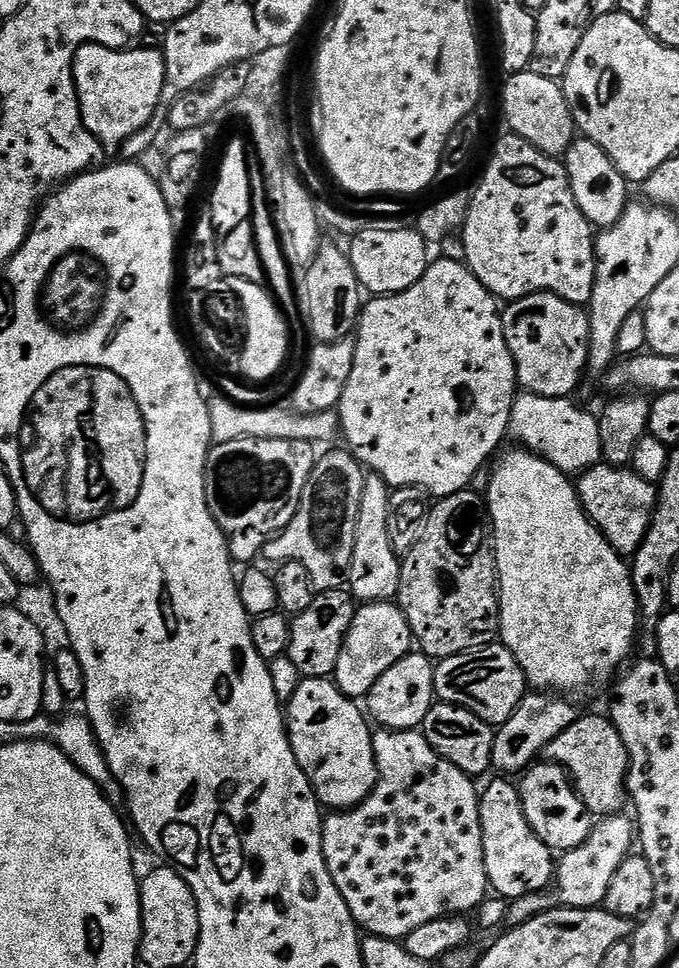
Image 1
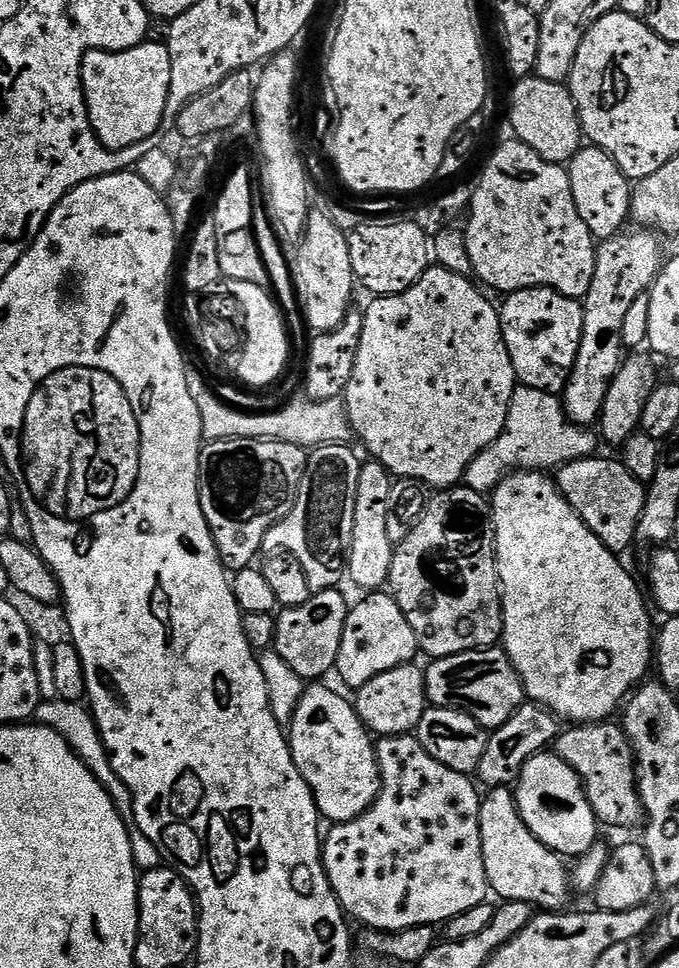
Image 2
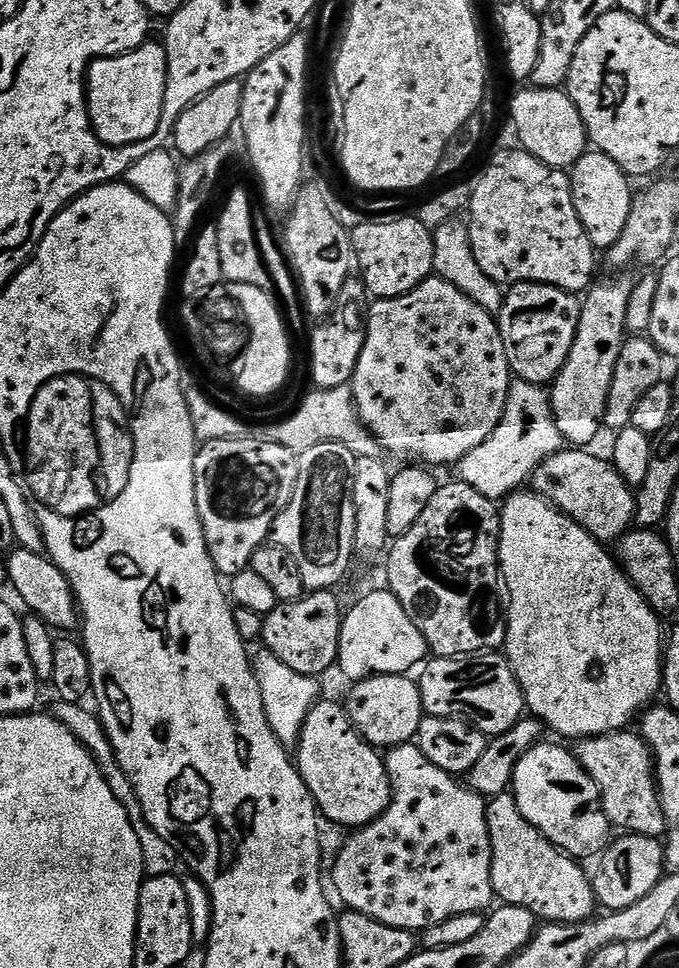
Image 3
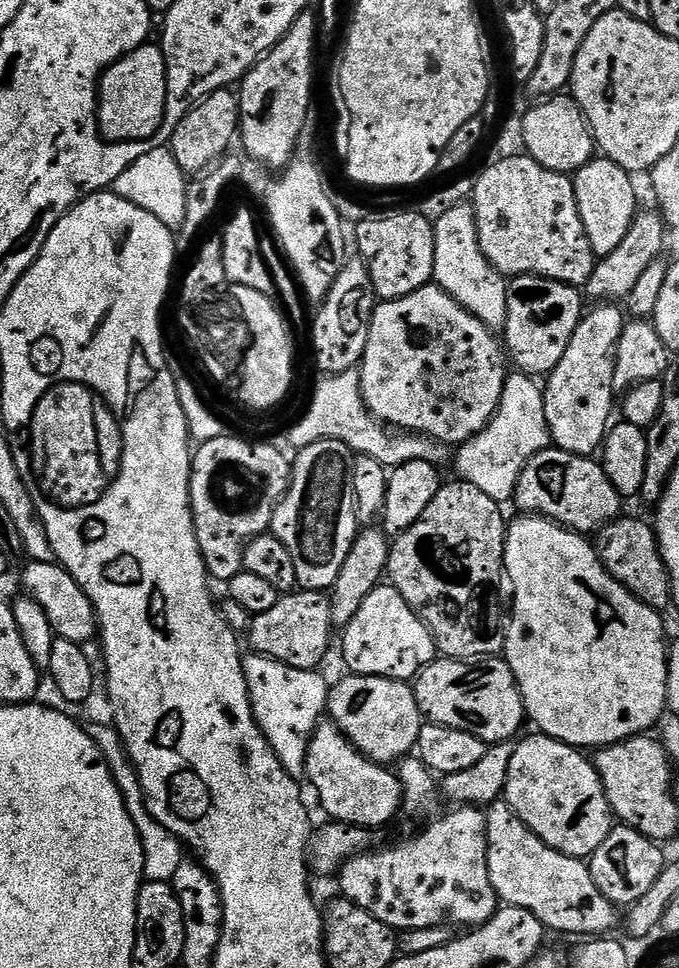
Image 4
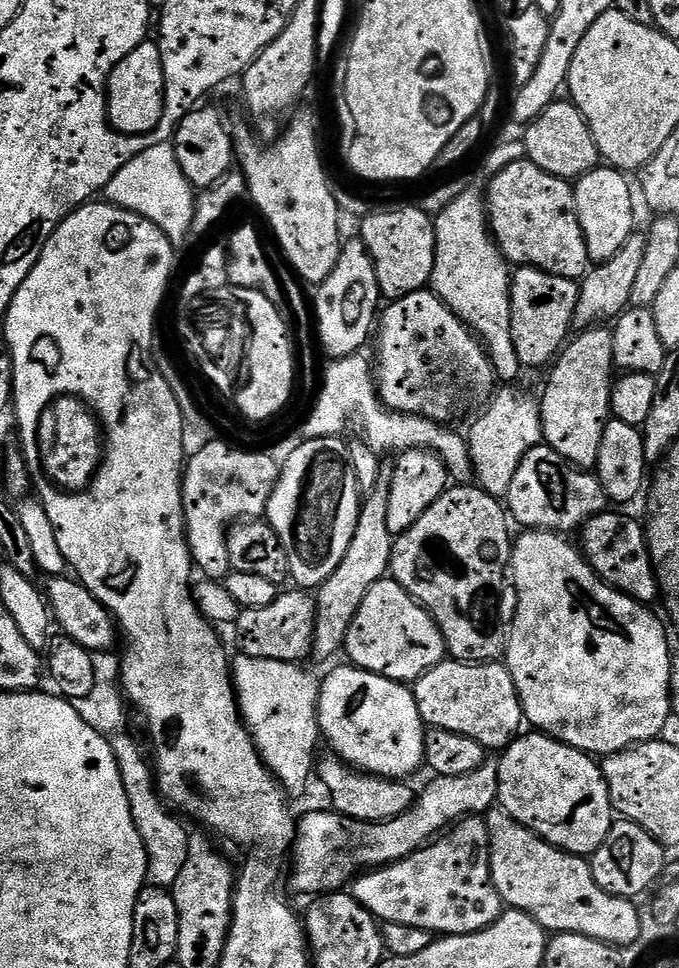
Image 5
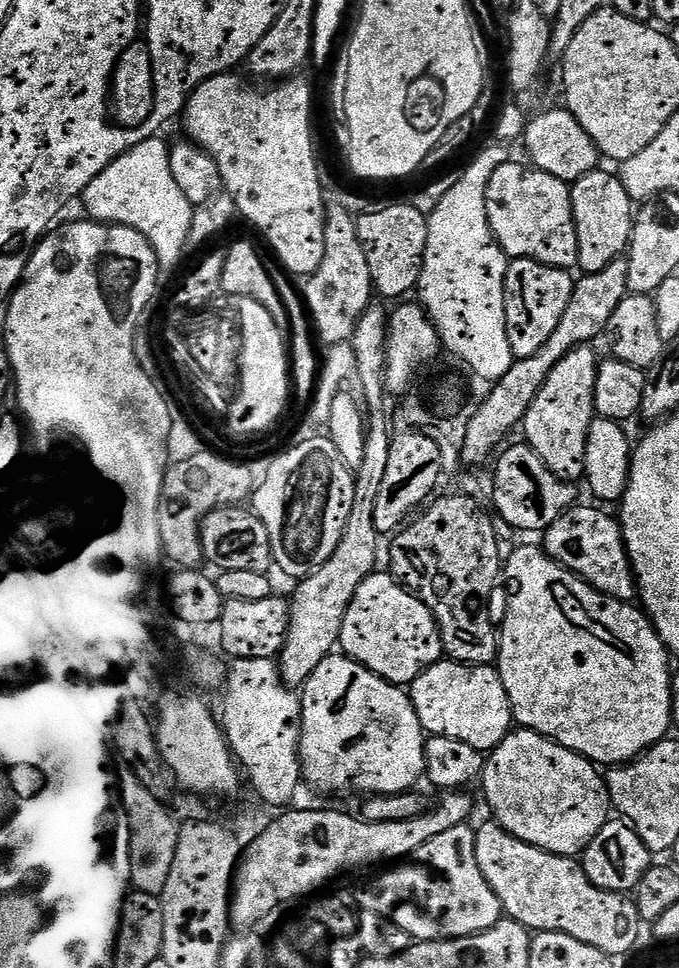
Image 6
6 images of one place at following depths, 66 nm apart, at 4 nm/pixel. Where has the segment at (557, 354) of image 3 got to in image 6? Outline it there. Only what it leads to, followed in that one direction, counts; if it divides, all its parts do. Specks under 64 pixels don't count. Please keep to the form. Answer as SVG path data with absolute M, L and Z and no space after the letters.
M513 259L509 263L507 293L511 303L521 304L528 315L512 314L508 318L510 342L517 358L525 360L541 352L558 330L558 324L562 322L562 316L566 314L566 308L572 301L572 291L576 289L576 280L572 275L569 269L555 268L537 260Z

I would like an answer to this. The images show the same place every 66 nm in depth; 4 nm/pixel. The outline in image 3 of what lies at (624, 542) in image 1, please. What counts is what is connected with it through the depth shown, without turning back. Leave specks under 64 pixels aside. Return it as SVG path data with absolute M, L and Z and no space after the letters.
M563 450L546 458L536 468L530 479L531 491L548 501L552 507L571 516L582 530L589 532L593 538L600 541L601 544L608 546L613 542L619 542L627 532L633 527L636 518L636 493L633 485L628 484L618 474L618 470L607 459L600 456L591 456L588 450Z

